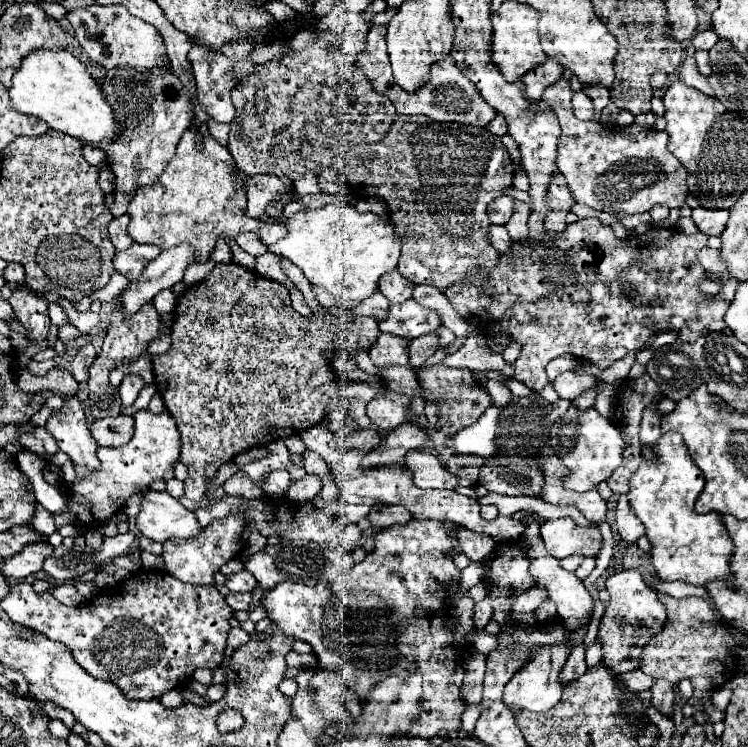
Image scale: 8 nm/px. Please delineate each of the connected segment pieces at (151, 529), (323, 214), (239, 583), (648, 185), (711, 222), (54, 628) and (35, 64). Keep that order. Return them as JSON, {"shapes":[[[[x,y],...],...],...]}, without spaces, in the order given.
{"shapes":[[[[144,490],[142,494],[136,526],[146,538],[166,542],[172,538],[190,538],[202,530],[194,512],[186,510],[168,492]]],[[[328,204],[320,210],[298,212],[282,224],[288,236],[270,246],[270,252],[296,264],[312,286],[324,288],[338,300],[360,302],[376,292],[378,278],[396,268],[402,240],[394,236],[390,224],[380,222],[372,212],[358,212],[352,206]]],[[[242,570],[242,572],[238,572],[238,574],[226,576],[224,586],[226,586],[230,592],[252,592],[254,586],[256,586],[256,578],[254,578],[248,570]]],[[[562,78],[558,86],[550,86],[546,92],[546,98],[542,98],[542,108],[554,110],[558,116],[562,134],[558,140],[556,166],[578,204],[586,204],[608,214],[648,212],[654,204],[668,208],[682,208],[686,204],[688,174],[668,152],[666,132],[638,124],[616,126],[602,122],[582,122],[574,118],[570,110],[570,98],[570,84]]],[[[694,208],[692,220],[696,228],[708,236],[720,236],[728,222],[728,210],[706,210],[706,208]]],[[[138,570],[138,574],[98,592],[98,596],[94,596],[88,604],[76,608],[60,604],[52,594],[34,592],[30,582],[20,582],[10,586],[10,592],[2,600],[2,608],[12,622],[28,624],[40,634],[46,634],[56,642],[64,642],[74,660],[80,666],[86,666],[88,674],[112,680],[128,698],[138,700],[160,698],[172,688],[186,684],[196,668],[218,668],[224,658],[232,618],[232,608],[214,584],[194,586],[166,574],[164,570]]],[[[34,50],[26,56],[22,66],[14,72],[10,100],[16,110],[44,120],[52,130],[68,134],[72,138],[100,144],[116,140],[122,124],[112,114],[108,100],[100,86],[88,74],[84,64],[70,52]]]]}

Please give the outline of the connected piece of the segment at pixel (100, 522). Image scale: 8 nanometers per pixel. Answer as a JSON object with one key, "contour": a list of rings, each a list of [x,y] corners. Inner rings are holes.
{"contour":[[[150,410],[136,412],[136,432],[122,448],[98,448],[100,470],[76,466],[76,480],[66,484],[66,508],[54,514],[56,528],[64,524],[82,524],[86,528],[104,526],[112,514],[124,508],[124,502],[134,494],[134,488],[148,488],[154,480],[174,478],[174,464],[180,456],[180,432],[170,412],[152,414]]]}

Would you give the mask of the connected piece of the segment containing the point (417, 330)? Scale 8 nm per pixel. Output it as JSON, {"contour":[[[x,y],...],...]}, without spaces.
{"contour":[[[410,300],[402,302],[402,306],[392,306],[390,318],[386,318],[386,322],[378,322],[378,326],[382,332],[390,332],[412,340],[434,332],[440,326],[440,316],[434,310]]]}

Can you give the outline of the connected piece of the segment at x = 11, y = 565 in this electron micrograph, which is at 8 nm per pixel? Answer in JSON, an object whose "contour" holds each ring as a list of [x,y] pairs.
{"contour":[[[34,542],[22,548],[22,552],[10,556],[2,564],[2,574],[10,580],[20,580],[42,570],[44,560],[54,554],[54,548],[48,542]]]}

